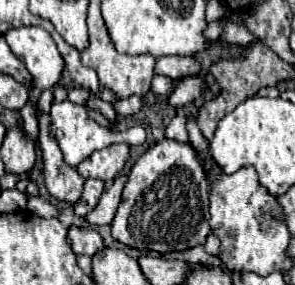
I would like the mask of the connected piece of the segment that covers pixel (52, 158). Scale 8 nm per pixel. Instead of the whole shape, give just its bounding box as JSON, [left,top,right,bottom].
[37,115,83,203]

